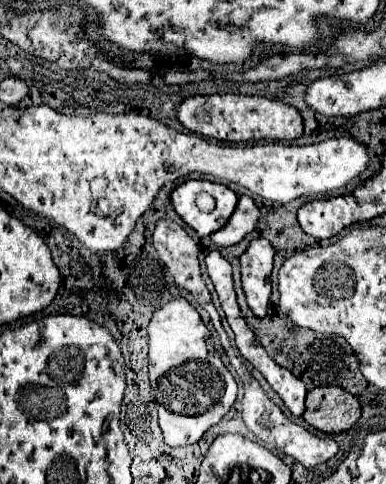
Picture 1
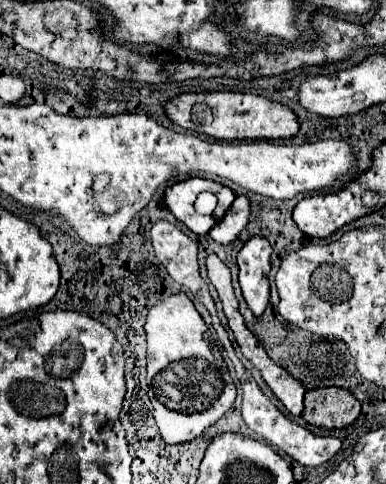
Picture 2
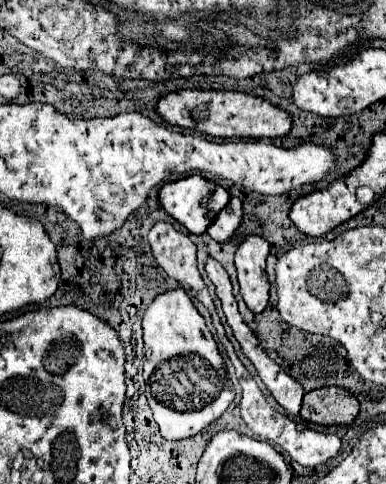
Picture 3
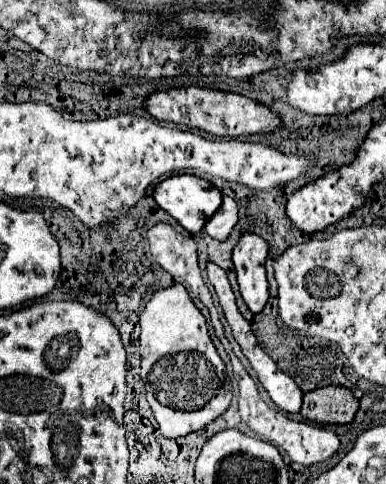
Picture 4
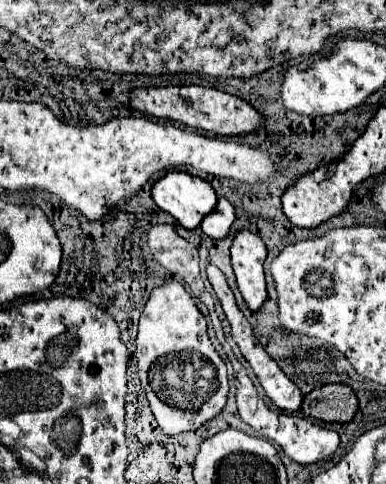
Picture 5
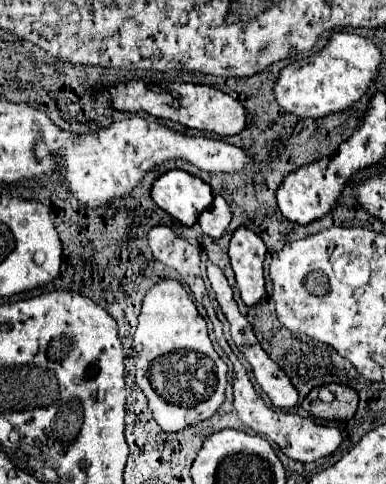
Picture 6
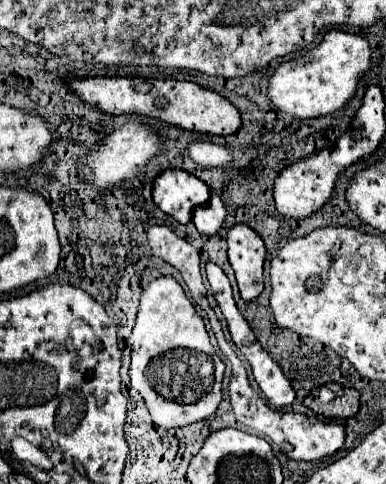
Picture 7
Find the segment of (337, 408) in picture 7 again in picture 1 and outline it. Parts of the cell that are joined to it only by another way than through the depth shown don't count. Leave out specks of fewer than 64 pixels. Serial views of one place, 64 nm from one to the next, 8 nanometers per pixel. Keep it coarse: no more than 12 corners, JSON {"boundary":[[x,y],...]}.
{"boundary":[[338,386],[306,394],[306,424],[334,434],[360,418],[358,400]]}

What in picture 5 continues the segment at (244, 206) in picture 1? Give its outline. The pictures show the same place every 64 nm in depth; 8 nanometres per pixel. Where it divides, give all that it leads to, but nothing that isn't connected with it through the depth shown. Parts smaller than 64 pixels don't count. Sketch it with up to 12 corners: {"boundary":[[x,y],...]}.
{"boundary":[[218,198],[216,208],[204,216],[206,236],[222,240],[234,218],[234,206]]}

